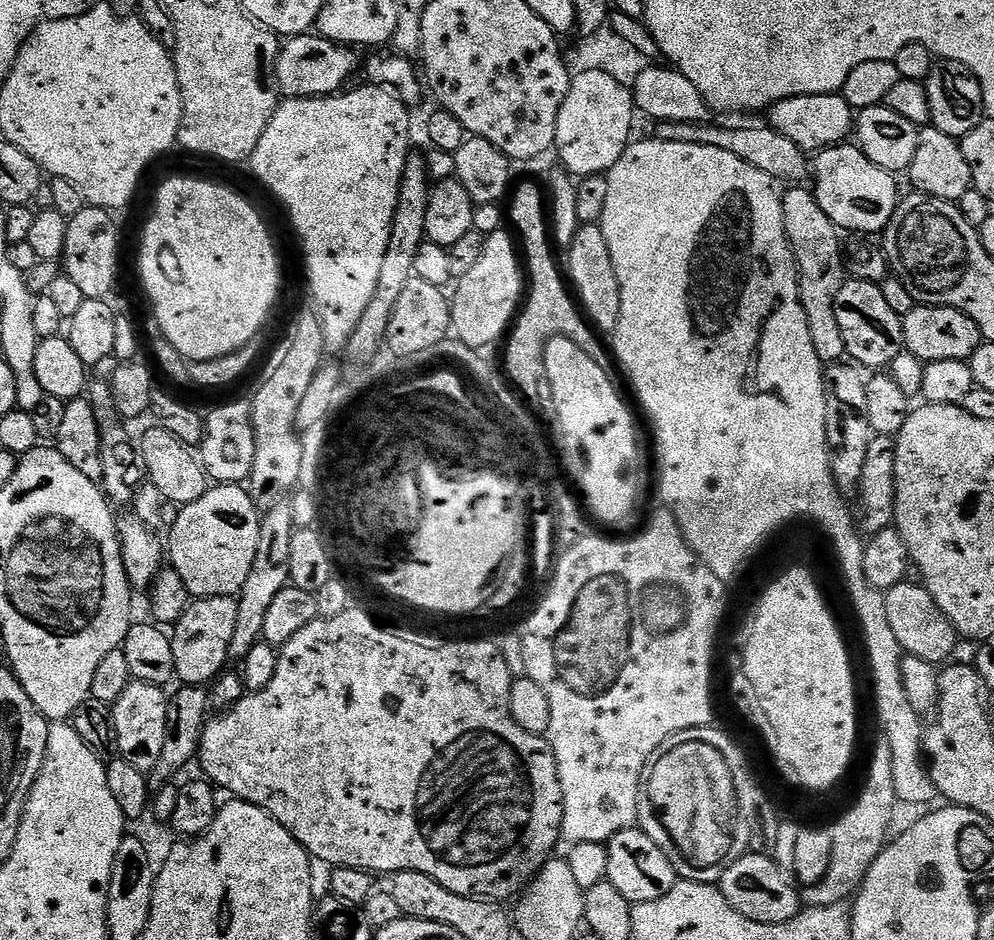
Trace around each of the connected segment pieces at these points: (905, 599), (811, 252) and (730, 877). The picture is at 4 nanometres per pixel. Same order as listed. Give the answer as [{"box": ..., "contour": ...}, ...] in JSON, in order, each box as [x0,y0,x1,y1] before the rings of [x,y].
[{"box":[884,583,958,666],"contour":[[[903,583],[894,586],[884,593],[884,596],[890,627],[907,655],[922,658],[922,662],[930,662],[937,666],[955,657],[952,655],[956,652],[956,640],[958,641],[956,628],[950,622],[950,618],[942,614],[938,602],[934,602],[927,588]]]},{"box":[784,186,846,364],"contour":[[[792,186],[784,193],[784,221],[788,244],[800,274],[800,301],[806,310],[806,322],[810,326],[810,342],[814,342],[814,354],[818,354],[821,364],[839,364],[846,356],[846,342],[842,339],[842,329],[838,327],[838,317],[834,315],[834,302],[838,290],[846,282],[844,276],[844,256],[840,253],[841,229],[818,206],[816,193],[808,186]]]},{"box":[718,855,802,924],"contour":[[[752,855],[739,856],[724,869],[718,887],[726,902],[730,902],[730,906],[734,906],[738,914],[746,914],[746,918],[754,922],[777,924],[797,916],[802,911],[802,901],[797,885],[790,879],[789,873],[787,876],[768,856]]]}]

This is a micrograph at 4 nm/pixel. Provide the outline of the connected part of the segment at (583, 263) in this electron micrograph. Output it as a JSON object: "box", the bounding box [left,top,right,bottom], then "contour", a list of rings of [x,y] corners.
{"box":[567,224,622,333],"contour":[[[580,224],[577,229],[572,236],[572,241],[568,244],[567,279],[578,297],[579,307],[586,313],[587,319],[601,333],[615,333],[622,310],[622,298],[614,262],[610,258],[610,246],[606,246],[606,234],[602,234],[599,224]]]}

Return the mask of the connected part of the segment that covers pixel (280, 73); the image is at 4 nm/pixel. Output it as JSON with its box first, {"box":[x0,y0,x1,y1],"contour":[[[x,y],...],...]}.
{"box":[276,34,357,98],"contour":[[[319,34],[285,39],[276,60],[276,87],[288,98],[331,96],[339,93],[347,85],[344,83],[356,72],[355,54],[357,55],[351,47],[336,44]]]}

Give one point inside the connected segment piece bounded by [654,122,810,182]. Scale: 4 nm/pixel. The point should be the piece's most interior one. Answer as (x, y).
(766, 149)

